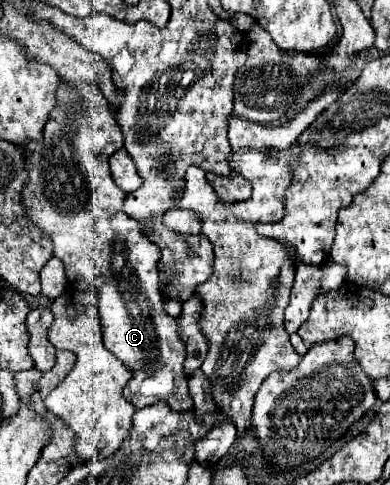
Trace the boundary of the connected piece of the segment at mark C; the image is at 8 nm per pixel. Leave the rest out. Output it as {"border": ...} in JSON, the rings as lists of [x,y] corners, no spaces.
{"border":[[[62,81],[56,97],[58,105],[44,127],[42,143],[30,143],[26,149],[28,183],[22,189],[22,201],[28,209],[28,217],[50,235],[54,243],[54,255],[64,263],[66,277],[73,289],[97,291],[104,345],[132,369],[132,379],[124,387],[124,399],[136,409],[166,401],[176,413],[192,413],[192,397],[188,393],[188,381],[182,369],[186,351],[176,333],[174,317],[162,311],[162,295],[158,289],[160,249],[142,235],[142,225],[122,211],[126,193],[114,183],[108,167],[108,153],[120,149],[124,143],[122,131],[114,121],[108,101],[98,85],[74,87]]]}

